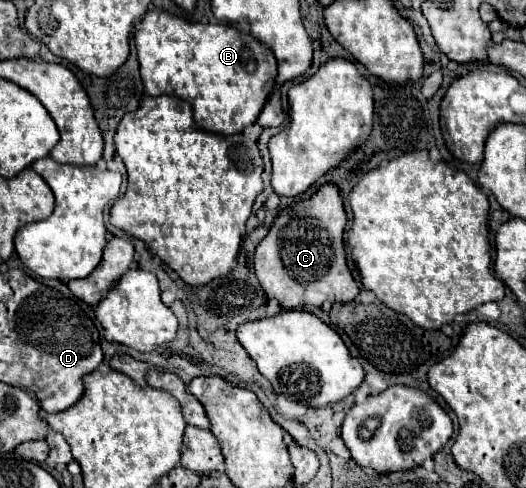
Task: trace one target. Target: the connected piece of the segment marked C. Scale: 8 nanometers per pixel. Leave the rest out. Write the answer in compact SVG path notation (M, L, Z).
M325 184L313 198L281 210L269 234L255 248L255 274L265 294L275 298L283 310L299 310L305 306L319 308L323 302L353 302L359 294L359 286L345 260L345 224L347 216L335 184Z

